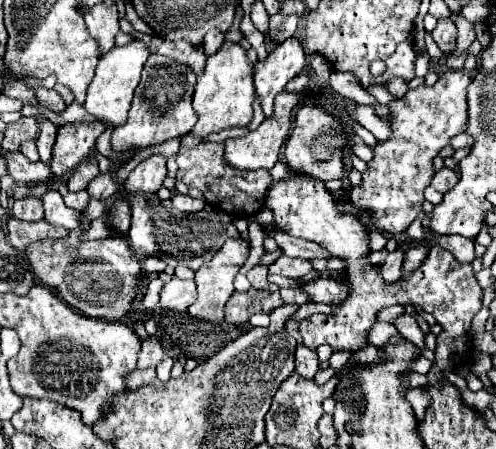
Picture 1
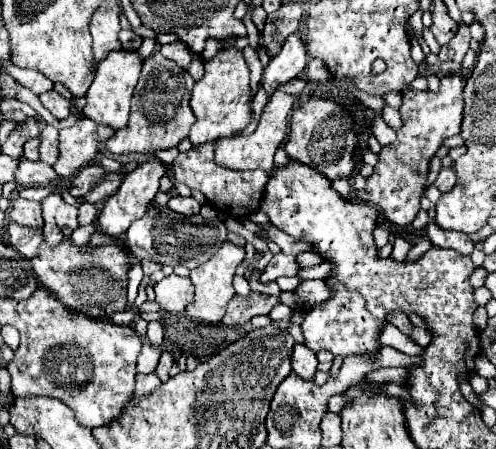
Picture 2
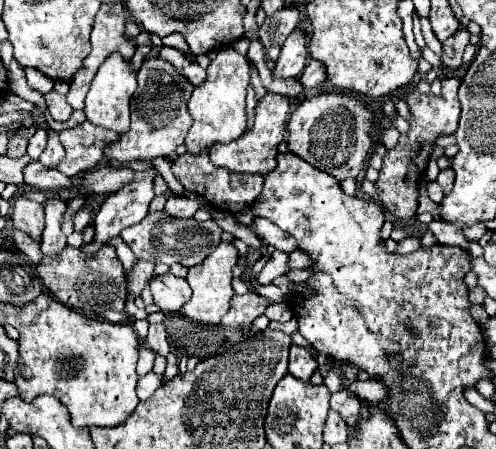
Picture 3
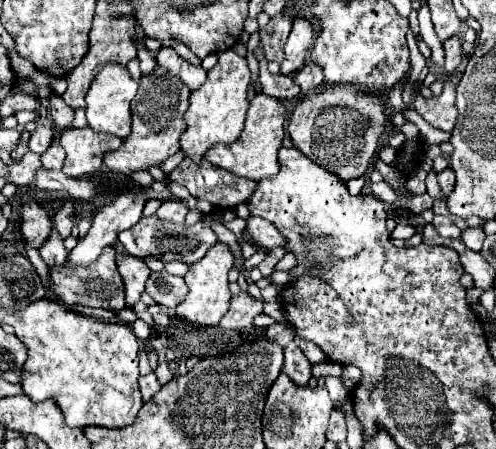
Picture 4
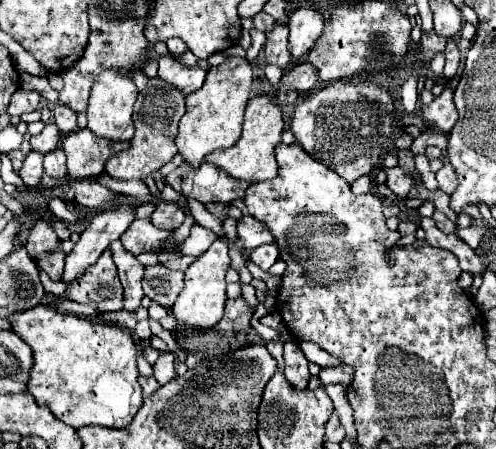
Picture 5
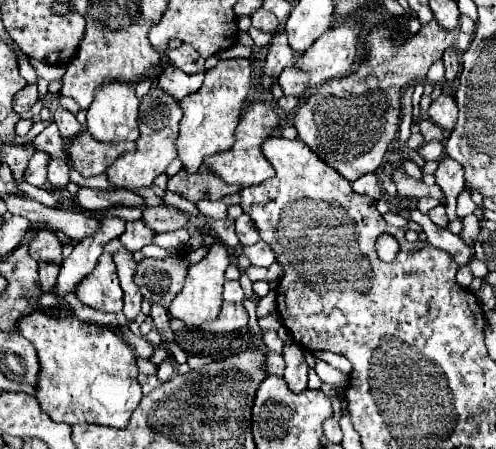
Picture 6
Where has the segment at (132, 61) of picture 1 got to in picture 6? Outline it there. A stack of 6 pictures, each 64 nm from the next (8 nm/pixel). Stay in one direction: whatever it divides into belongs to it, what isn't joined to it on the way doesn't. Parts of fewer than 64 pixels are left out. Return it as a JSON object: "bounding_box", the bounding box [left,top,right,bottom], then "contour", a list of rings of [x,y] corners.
{"bounding_box":[88,80,138,142],"contour":[[[106,80],[96,88],[96,96],[88,108],[88,132],[100,142],[124,142],[138,138],[138,98],[132,84],[120,84],[120,80]]]}

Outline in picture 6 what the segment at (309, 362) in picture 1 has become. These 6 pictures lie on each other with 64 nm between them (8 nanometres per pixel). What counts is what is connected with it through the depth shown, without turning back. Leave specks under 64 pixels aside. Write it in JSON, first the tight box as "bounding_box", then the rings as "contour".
{"bounding_box":[284,344,308,392],"contour":[[[286,344],[284,346],[284,380],[292,392],[302,392],[308,388],[308,364],[304,360],[304,348],[298,344]]]}

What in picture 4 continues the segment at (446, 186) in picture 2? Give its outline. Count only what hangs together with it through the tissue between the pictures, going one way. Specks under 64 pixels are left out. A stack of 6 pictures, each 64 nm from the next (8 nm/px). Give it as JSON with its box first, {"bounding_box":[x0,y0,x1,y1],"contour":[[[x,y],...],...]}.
{"bounding_box":[438,166,454,196],"contour":[[[448,166],[446,170],[442,170],[442,172],[438,172],[438,184],[442,186],[442,192],[448,196],[450,192],[452,192],[452,188],[454,188],[454,172],[452,172],[452,168]]]}

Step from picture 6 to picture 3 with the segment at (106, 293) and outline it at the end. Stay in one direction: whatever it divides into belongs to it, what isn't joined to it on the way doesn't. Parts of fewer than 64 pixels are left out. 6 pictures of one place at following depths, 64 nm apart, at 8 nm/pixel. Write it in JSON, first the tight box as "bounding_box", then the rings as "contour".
{"bounding_box":[36,244,126,314],"contour":[[[104,244],[96,256],[84,256],[80,248],[66,246],[60,256],[44,256],[36,264],[36,272],[42,278],[44,286],[54,294],[54,298],[68,308],[80,308],[92,314],[98,314],[102,310],[124,310],[126,276],[114,246]]]}

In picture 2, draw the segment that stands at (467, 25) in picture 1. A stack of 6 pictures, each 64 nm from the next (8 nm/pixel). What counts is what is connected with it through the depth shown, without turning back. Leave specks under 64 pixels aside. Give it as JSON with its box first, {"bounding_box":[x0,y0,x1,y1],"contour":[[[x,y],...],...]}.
{"bounding_box":[438,24,472,62],"contour":[[[460,24],[460,26],[458,26],[458,34],[454,36],[454,40],[452,40],[448,46],[442,46],[438,58],[440,58],[440,60],[462,62],[464,54],[466,54],[468,48],[470,48],[470,40],[472,40],[472,36],[470,36],[468,26],[466,26],[466,24]]]}

